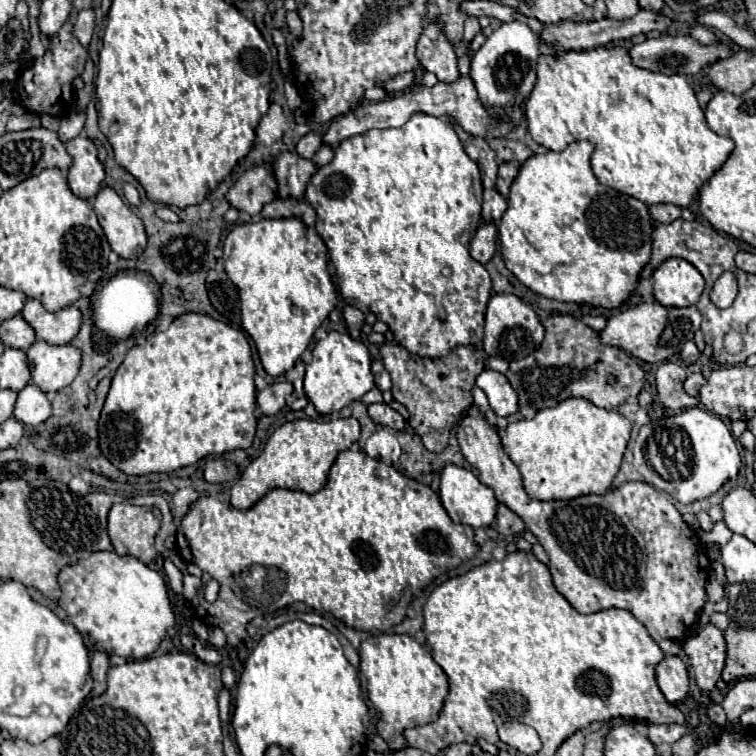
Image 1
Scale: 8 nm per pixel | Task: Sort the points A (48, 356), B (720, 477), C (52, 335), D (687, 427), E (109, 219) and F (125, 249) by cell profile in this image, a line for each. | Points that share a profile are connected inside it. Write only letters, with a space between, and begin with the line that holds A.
A
B D
C
E F

